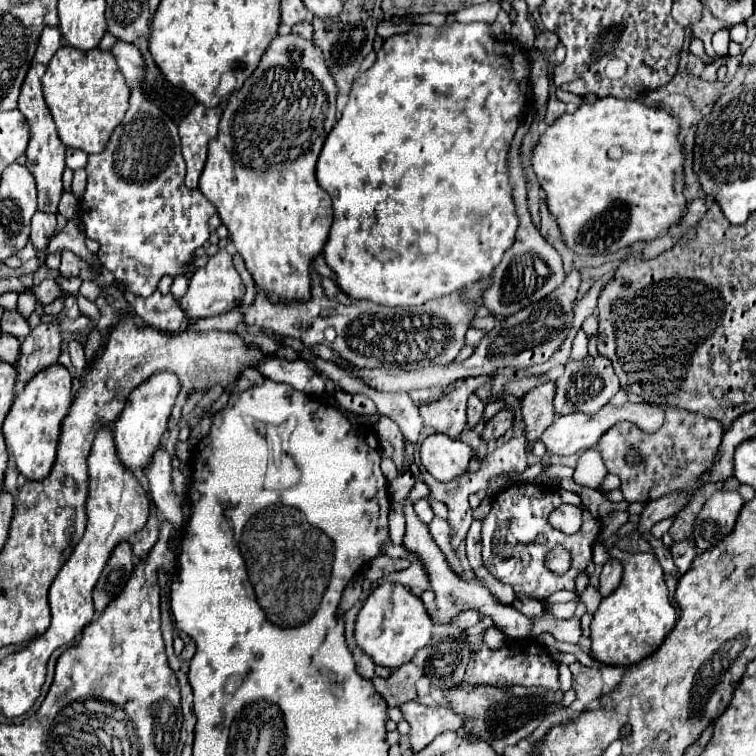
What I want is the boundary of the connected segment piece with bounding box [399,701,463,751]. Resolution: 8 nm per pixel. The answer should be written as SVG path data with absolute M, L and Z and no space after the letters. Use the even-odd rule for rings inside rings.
M407 701L401 703L399 709L403 713L403 719L411 725L409 731L411 751L419 751L427 747L443 731L457 731L463 723L463 719L457 713L453 713L443 705L427 707L417 701Z

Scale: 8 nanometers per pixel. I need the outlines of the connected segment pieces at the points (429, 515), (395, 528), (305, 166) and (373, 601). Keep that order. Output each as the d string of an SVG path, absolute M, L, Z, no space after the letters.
M419 499L419 501L415 503L415 513L417 513L417 517L419 517L425 525L429 525L431 519L435 517L435 515L433 515L433 509L431 509L431 505L429 505L429 499Z
M391 503L391 517L389 517L389 533L394 543L402 545L405 534L405 518L403 514L403 503Z
M297 33L277 35L263 53L253 75L227 99L219 133L209 145L209 157L199 179L201 193L217 207L257 287L265 293L273 293L281 301L307 299L311 261L323 251L333 223L331 197L315 179L315 163L329 131L337 123L335 97L335 79L315 41L303 39Z
M381 583L365 599L355 621L355 641L373 659L375 665L397 669L409 663L417 649L425 647L431 639L433 621L423 607L423 601L415 597L407 587L399 583Z

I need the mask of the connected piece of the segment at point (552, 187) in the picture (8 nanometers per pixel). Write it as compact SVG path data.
M605 97L599 99L595 103L583 103L581 107L577 107L571 113L565 113L563 117L559 117L553 125L549 125L537 145L533 147L533 157L531 157L531 167L537 175L537 181L541 185L541 189L545 191L545 201L547 207L551 211L551 215L555 217L559 231L563 235L563 243L575 251L577 255L607 255L613 251L619 251L623 247L633 245L635 241L651 241L655 237L659 237L661 233L669 231L673 225L677 225L683 217L685 211L685 197L683 197L683 147L677 139L679 133L679 123L675 117L671 117L667 111L659 109L659 107L647 107L641 101L631 101L631 99L615 99L615 97Z

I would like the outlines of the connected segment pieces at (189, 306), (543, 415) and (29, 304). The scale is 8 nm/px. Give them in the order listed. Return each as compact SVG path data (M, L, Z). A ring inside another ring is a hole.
M219 249L213 257L209 257L207 265L203 269L195 269L191 279L189 279L189 289L183 295L183 299L179 299L183 311L189 317L213 317L213 315L221 315L227 313L231 309L237 307L237 301L243 297L245 293L245 285L233 265L233 257L227 253L227 249Z
M547 381L529 393L525 393L519 403L523 409L523 421L527 425L527 447L531 449L531 441L535 441L555 419L553 409L553 397L555 397L555 381Z
M31 291L21 293L19 299L17 299L17 311L19 311L19 315L23 315L25 319L29 319L29 315L31 315L33 309L35 309L35 305L37 305L37 299L35 299L35 295L33 295Z

